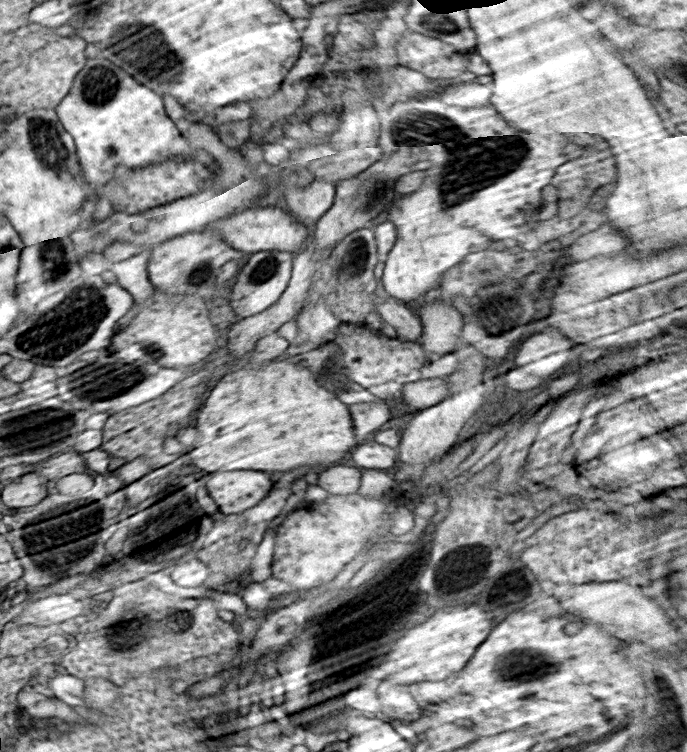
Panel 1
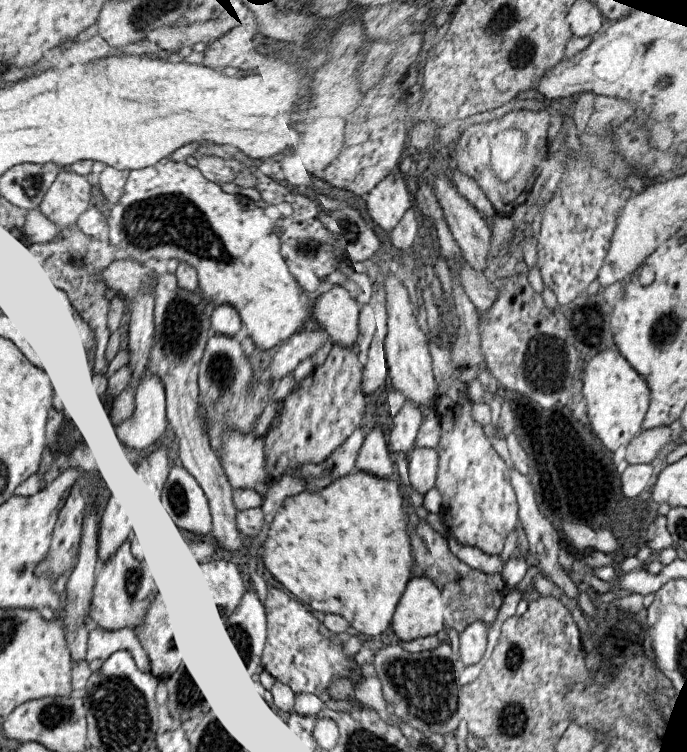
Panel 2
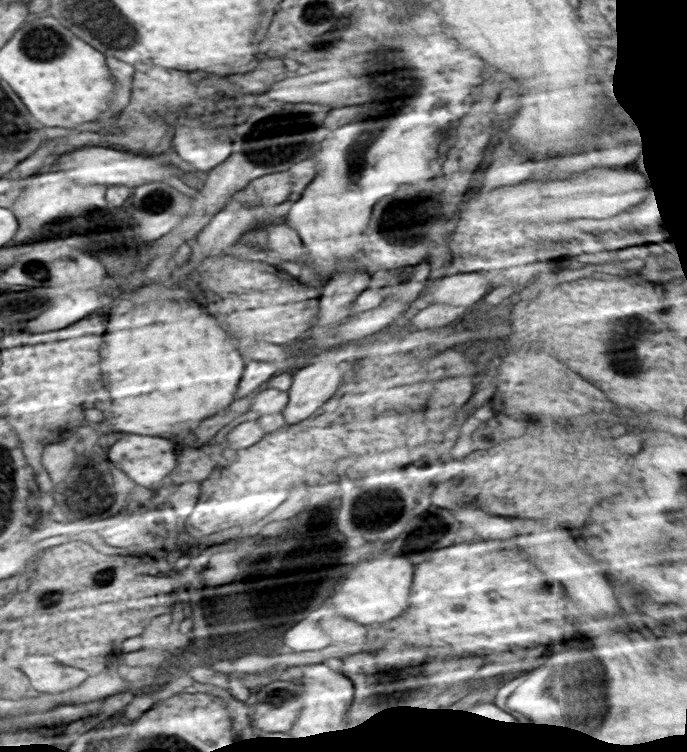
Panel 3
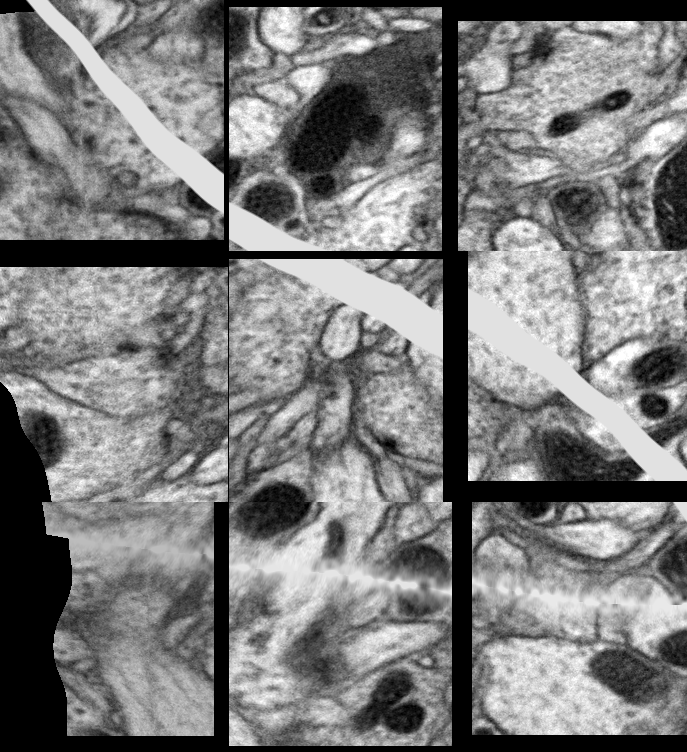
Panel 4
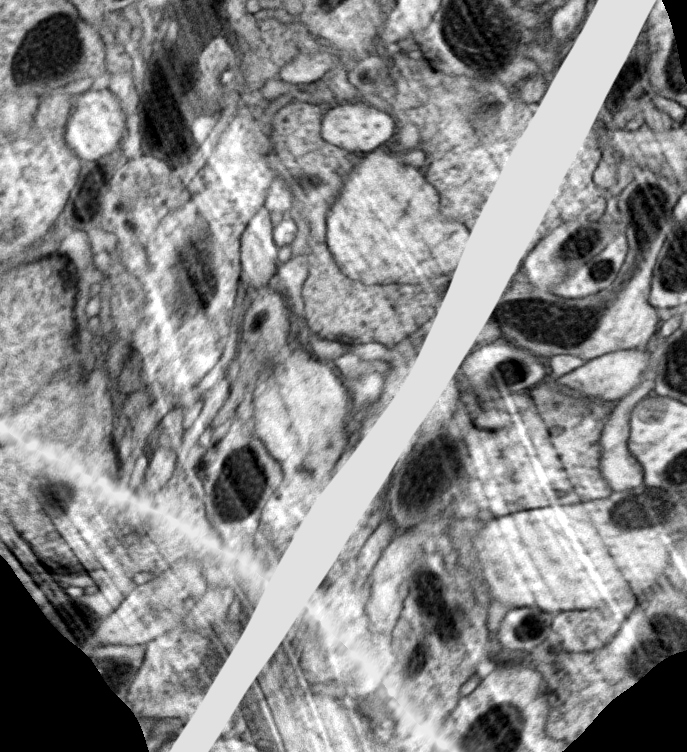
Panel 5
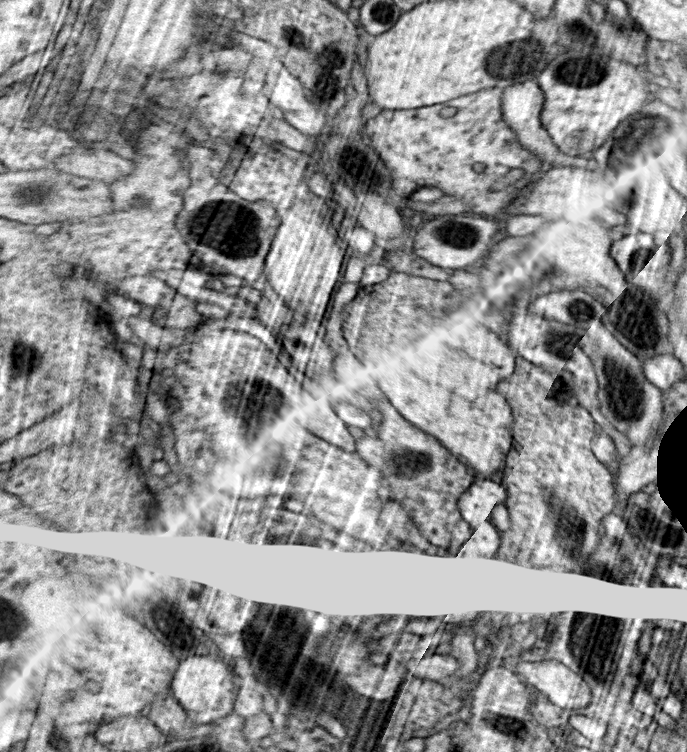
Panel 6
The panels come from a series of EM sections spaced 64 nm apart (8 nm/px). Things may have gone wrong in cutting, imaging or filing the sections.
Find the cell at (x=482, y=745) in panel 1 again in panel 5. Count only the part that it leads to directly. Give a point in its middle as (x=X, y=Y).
(x=8, y=114)

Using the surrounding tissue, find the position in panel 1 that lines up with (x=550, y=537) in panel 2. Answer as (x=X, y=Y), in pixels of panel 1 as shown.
(x=293, y=630)

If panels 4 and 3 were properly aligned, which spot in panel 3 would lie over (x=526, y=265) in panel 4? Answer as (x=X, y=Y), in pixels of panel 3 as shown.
(x=158, y=398)

